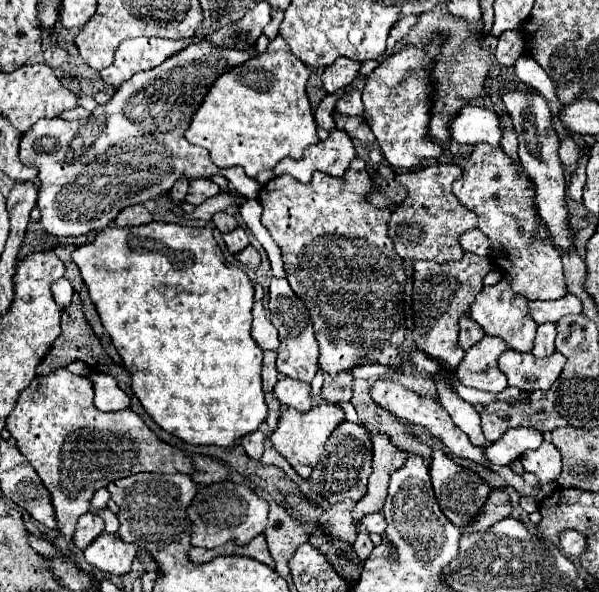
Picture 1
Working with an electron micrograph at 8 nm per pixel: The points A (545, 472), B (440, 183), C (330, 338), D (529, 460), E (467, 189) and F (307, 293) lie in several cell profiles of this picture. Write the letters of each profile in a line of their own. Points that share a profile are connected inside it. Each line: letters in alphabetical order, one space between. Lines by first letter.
A D
B
C F
E

